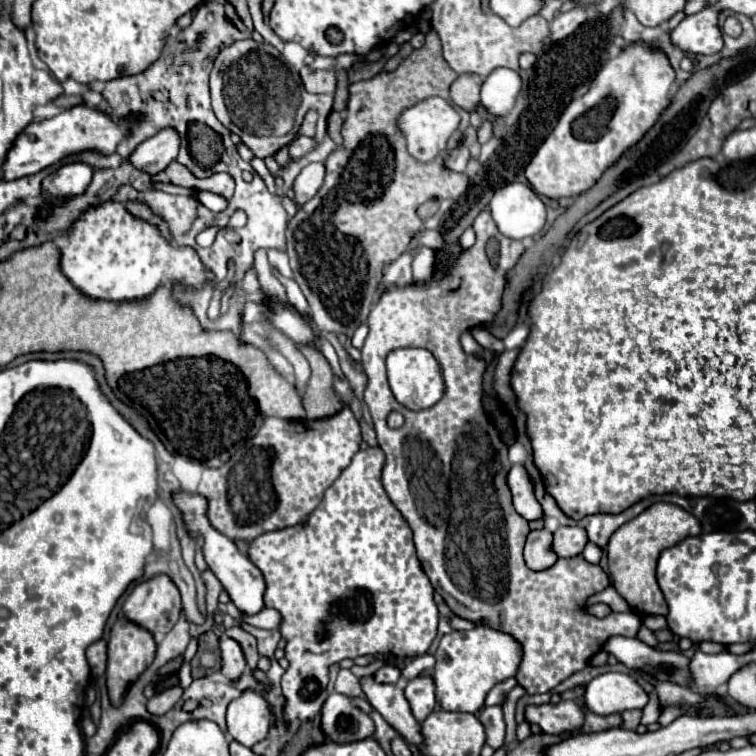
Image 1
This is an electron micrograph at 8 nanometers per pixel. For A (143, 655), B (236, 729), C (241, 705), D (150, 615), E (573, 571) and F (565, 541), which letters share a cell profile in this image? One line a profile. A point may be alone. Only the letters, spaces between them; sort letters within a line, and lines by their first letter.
A
B C
D
E
F

